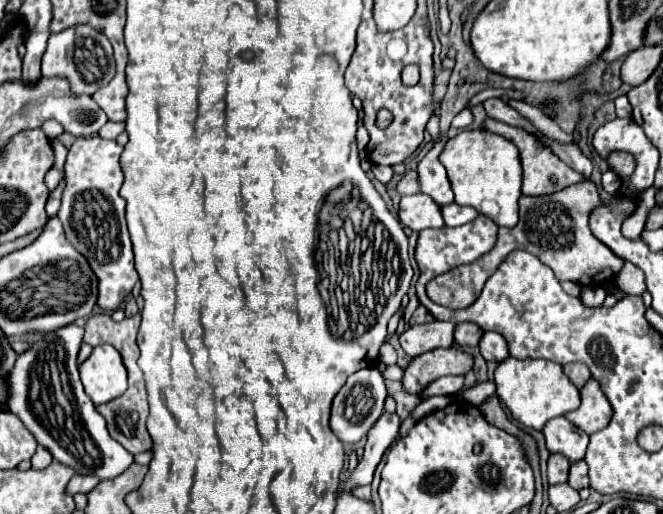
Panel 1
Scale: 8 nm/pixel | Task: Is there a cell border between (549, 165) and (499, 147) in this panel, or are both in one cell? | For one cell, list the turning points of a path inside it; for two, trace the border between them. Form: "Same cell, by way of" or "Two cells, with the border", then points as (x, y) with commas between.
Two cells, with the border (485, 128), (490, 132), (494, 132), (494, 134), (503, 136), (506, 140), (510, 140), (518, 148), (523, 168), (522, 195)

